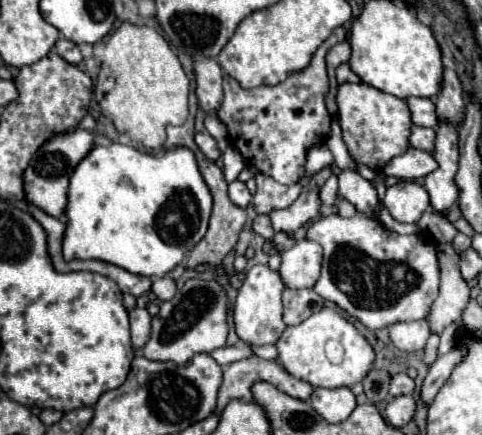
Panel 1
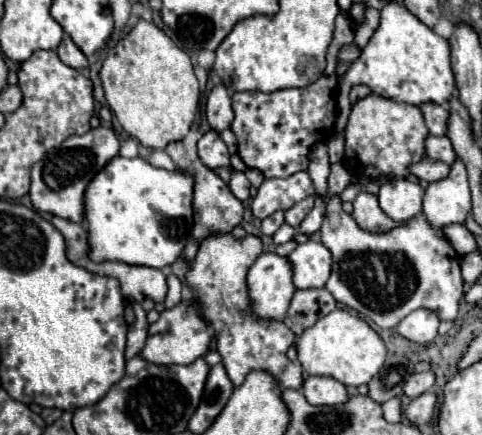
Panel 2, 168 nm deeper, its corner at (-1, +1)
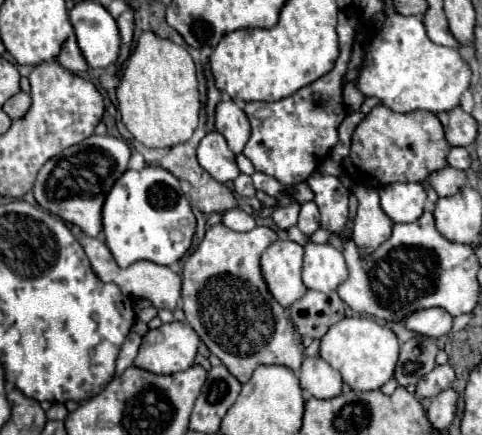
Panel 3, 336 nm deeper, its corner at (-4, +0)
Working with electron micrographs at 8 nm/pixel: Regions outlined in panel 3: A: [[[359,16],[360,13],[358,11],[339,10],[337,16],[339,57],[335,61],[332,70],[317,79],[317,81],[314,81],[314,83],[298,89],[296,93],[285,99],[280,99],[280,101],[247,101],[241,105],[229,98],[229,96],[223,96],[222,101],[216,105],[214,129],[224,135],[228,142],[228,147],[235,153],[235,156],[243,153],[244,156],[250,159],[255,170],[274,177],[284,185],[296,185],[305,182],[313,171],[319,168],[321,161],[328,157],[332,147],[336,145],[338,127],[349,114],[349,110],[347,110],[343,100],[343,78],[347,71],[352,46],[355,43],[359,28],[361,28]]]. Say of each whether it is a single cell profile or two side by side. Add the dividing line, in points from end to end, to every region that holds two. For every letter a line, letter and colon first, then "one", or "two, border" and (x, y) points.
A: two, border (242, 105), (240, 107), (250, 127), (250, 134), (243, 146), (243, 152)

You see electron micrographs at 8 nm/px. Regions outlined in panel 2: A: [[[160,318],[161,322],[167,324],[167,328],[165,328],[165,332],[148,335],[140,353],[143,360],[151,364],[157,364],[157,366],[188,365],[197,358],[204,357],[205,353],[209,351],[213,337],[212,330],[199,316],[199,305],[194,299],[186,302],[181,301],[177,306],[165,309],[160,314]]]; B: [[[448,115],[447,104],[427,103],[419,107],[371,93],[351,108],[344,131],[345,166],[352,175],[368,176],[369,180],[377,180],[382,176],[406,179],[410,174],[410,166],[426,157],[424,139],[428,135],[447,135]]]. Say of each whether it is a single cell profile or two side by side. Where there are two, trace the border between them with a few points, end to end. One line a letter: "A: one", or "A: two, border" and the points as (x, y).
A: one
B: two, border (420, 107), (419, 109), (429, 134)

